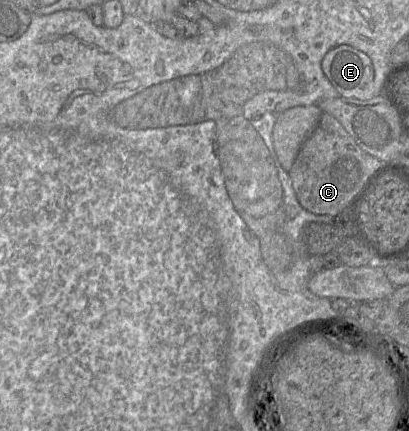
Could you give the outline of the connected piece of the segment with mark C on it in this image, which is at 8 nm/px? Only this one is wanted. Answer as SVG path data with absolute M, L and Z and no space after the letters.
M322 112L317 127L303 142L288 173L304 209L316 215L337 216L346 209L367 177L382 164L363 151L335 117Z

